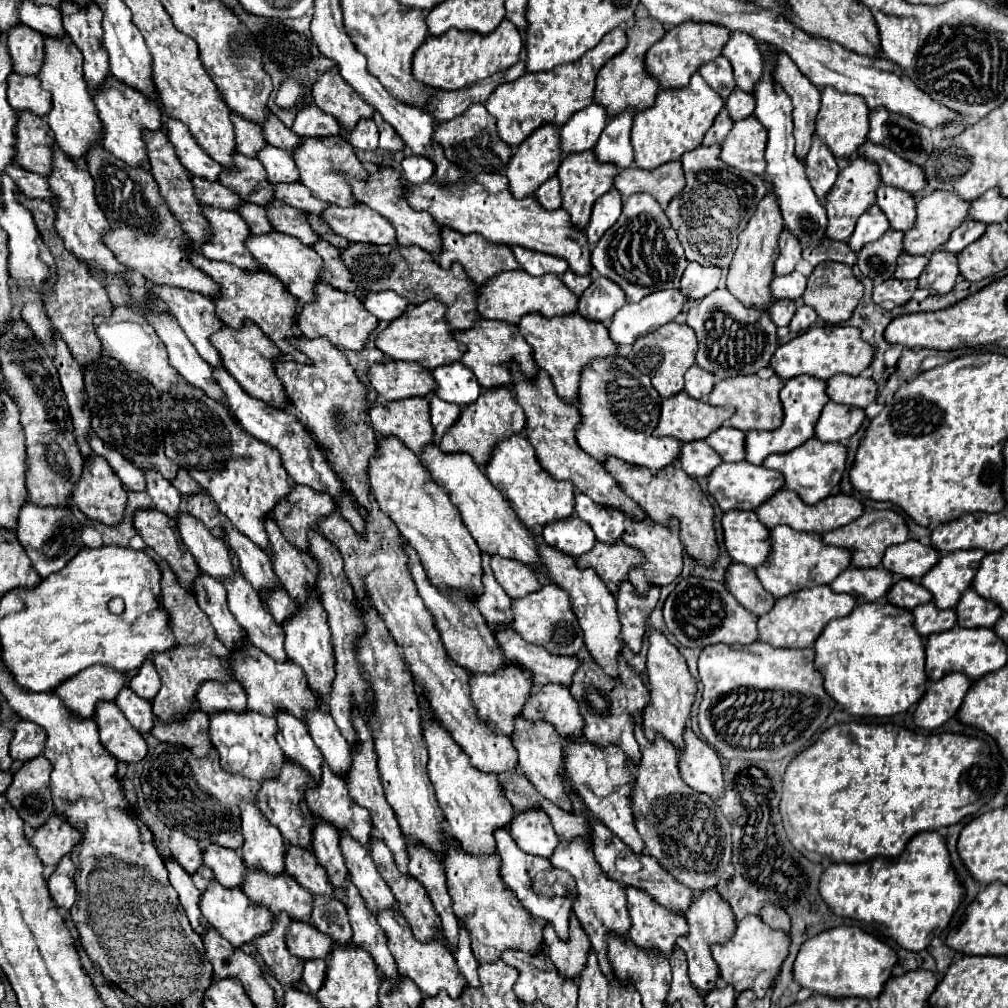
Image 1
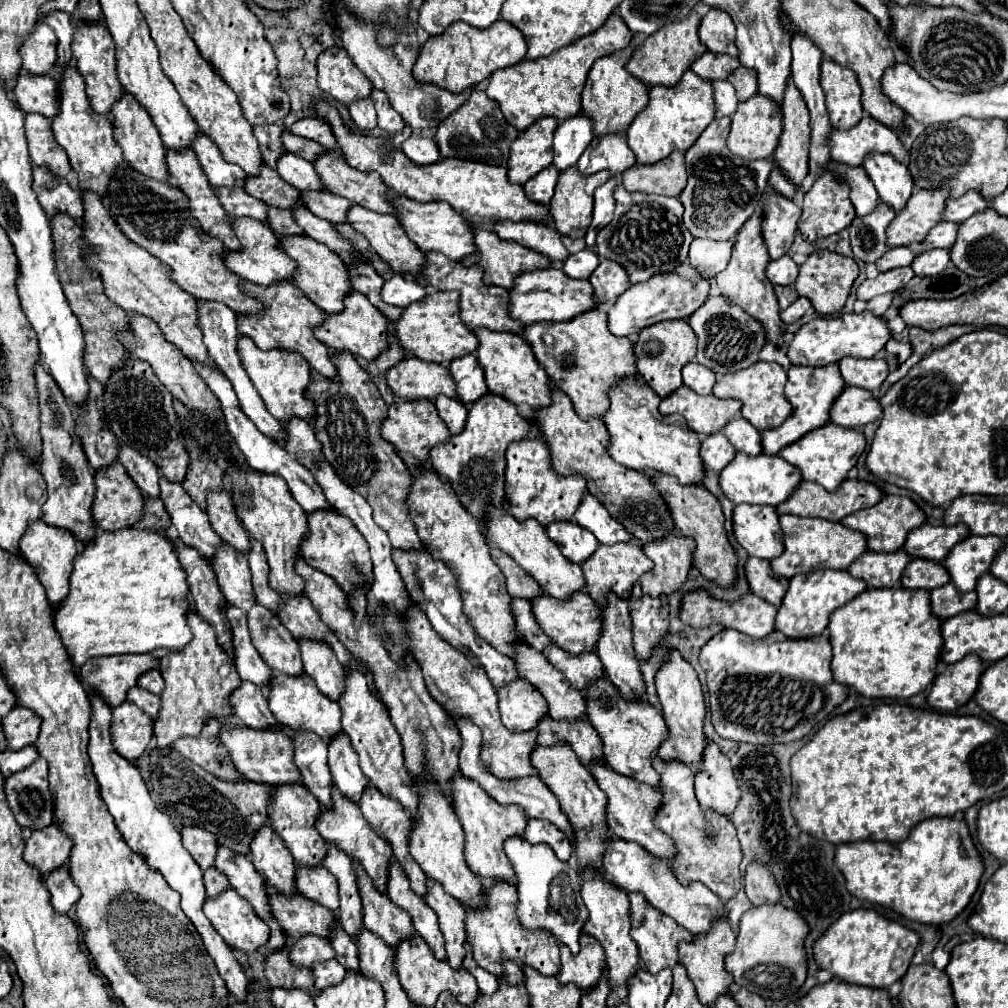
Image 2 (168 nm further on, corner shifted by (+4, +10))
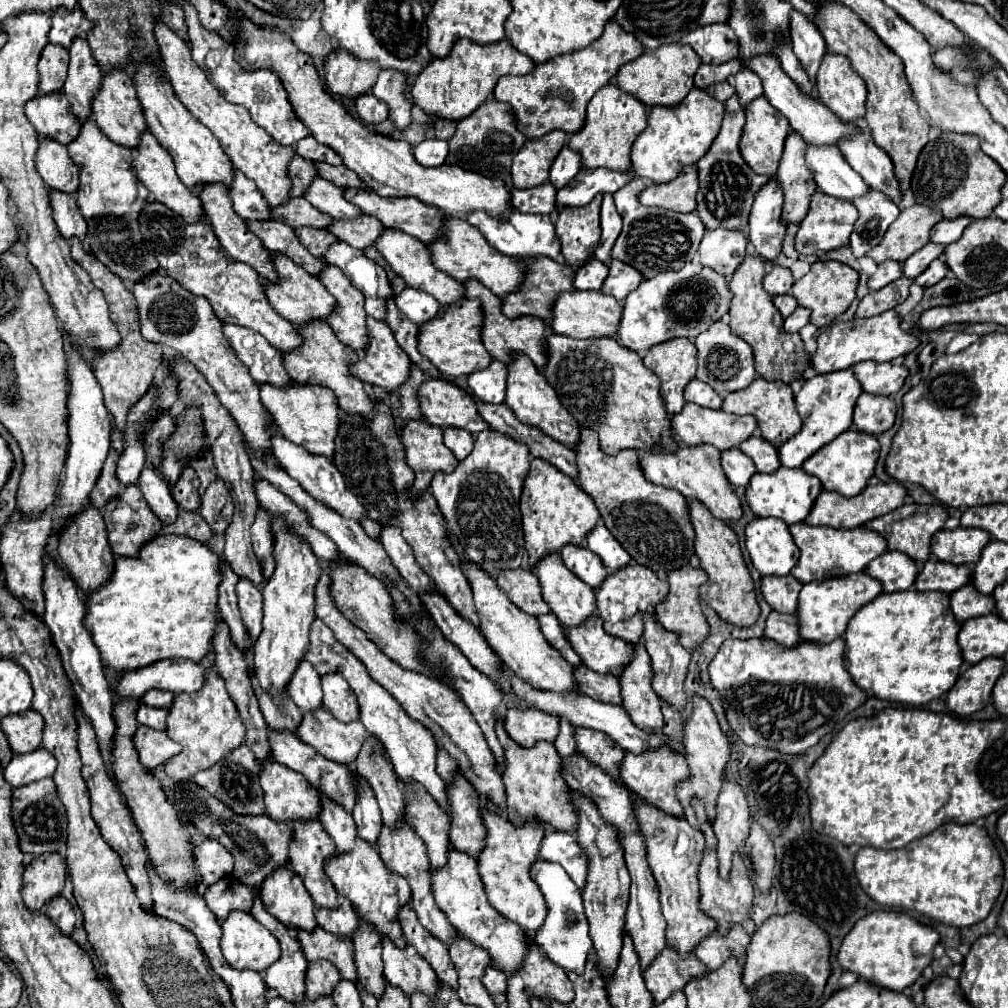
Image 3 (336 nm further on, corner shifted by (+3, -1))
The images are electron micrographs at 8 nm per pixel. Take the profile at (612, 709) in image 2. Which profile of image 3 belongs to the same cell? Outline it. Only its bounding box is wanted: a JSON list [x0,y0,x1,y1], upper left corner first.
[620,745,688,817]

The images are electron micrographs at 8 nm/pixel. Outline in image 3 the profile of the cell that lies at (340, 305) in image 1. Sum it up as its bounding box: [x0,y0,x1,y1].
[350,317,410,389]

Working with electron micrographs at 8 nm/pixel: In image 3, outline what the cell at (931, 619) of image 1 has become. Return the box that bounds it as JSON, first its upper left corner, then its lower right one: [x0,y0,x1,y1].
[950,585,994,623]

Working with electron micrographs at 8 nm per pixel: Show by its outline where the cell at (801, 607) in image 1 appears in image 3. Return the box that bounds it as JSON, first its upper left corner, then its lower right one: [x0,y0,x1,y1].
[796,573,882,643]

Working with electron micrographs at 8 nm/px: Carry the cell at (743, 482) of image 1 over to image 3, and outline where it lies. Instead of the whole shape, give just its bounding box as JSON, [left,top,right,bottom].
[746,467,822,525]

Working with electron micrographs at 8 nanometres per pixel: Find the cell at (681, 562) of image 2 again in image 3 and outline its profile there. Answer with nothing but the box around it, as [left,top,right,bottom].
[656,565,708,651]

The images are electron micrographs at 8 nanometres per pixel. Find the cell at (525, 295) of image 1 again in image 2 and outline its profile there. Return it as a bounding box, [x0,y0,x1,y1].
[509,268,601,324]

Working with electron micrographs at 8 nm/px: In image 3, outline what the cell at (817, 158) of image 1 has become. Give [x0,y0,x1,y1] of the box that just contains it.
[790,11,826,85]

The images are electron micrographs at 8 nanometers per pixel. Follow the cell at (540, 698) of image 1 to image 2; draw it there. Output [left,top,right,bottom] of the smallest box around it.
[537,718,605,768]

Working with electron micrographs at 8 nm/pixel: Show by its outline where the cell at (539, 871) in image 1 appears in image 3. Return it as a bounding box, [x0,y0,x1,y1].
[530,859,592,973]

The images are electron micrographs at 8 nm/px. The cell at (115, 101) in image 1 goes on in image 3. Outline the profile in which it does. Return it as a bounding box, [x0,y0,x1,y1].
[132,131,204,219]

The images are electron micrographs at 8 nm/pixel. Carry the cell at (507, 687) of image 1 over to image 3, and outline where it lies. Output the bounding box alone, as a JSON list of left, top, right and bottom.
[504,709,558,747]

